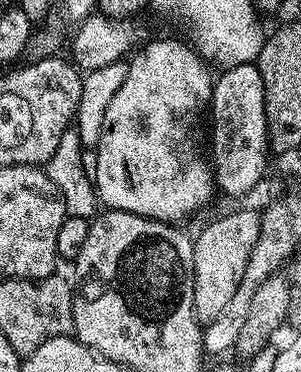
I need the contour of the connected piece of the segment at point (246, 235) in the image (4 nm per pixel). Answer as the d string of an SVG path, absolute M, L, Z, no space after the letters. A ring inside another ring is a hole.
M235 209L230 215L224 215L213 223L208 223L200 232L195 232L192 248L194 249L194 309L196 318L207 325L222 313L223 307L230 302L230 297L238 293L242 273L260 233L261 212Z

